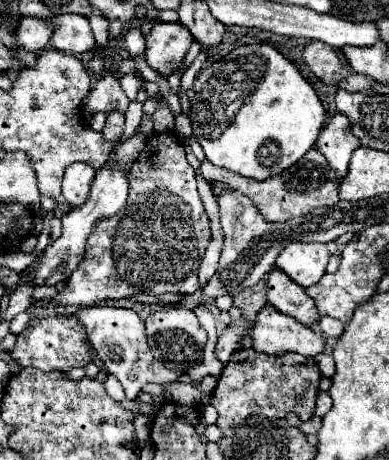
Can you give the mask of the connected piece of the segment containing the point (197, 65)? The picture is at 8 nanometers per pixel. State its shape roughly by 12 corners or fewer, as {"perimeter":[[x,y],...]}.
{"perimeter":[[202,49],[194,63],[182,75],[182,91],[192,89],[194,79],[206,63],[206,53]]}

